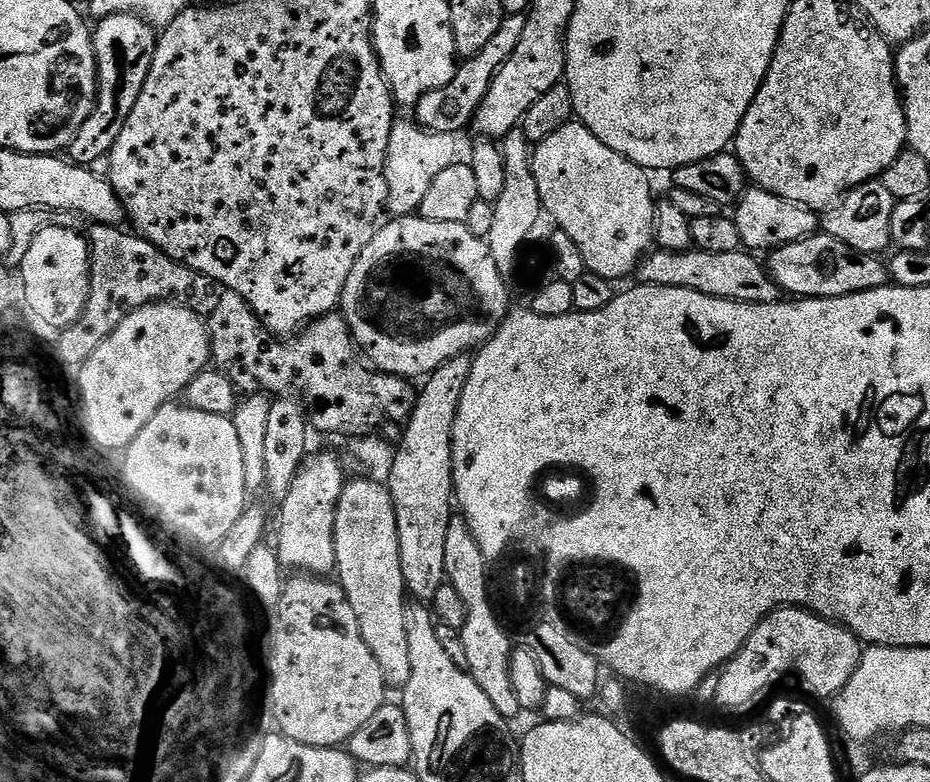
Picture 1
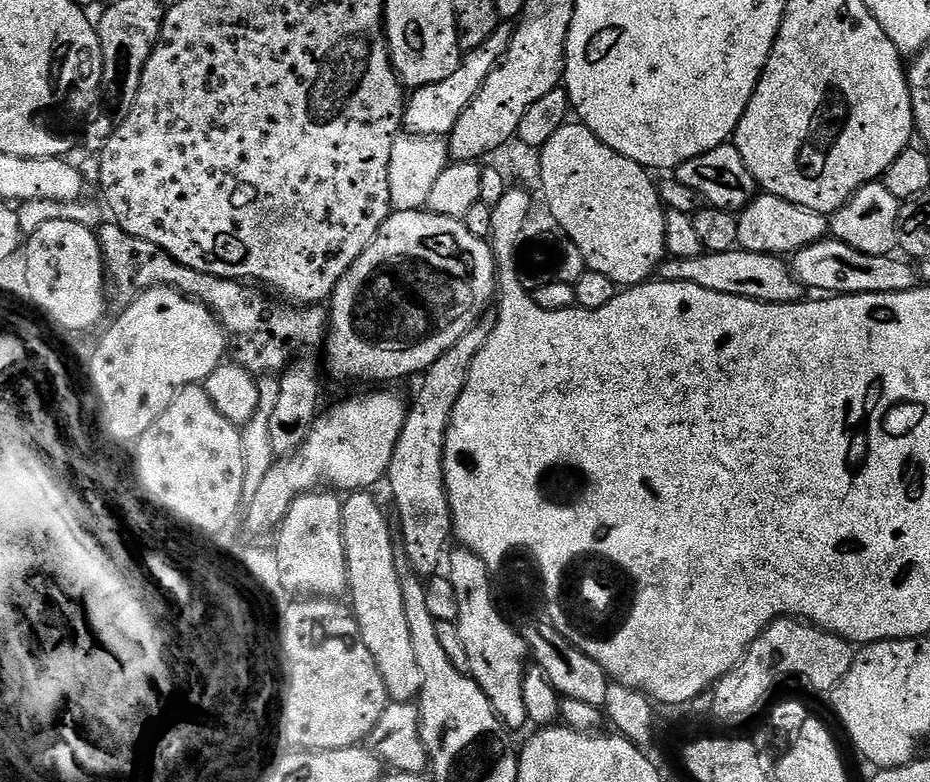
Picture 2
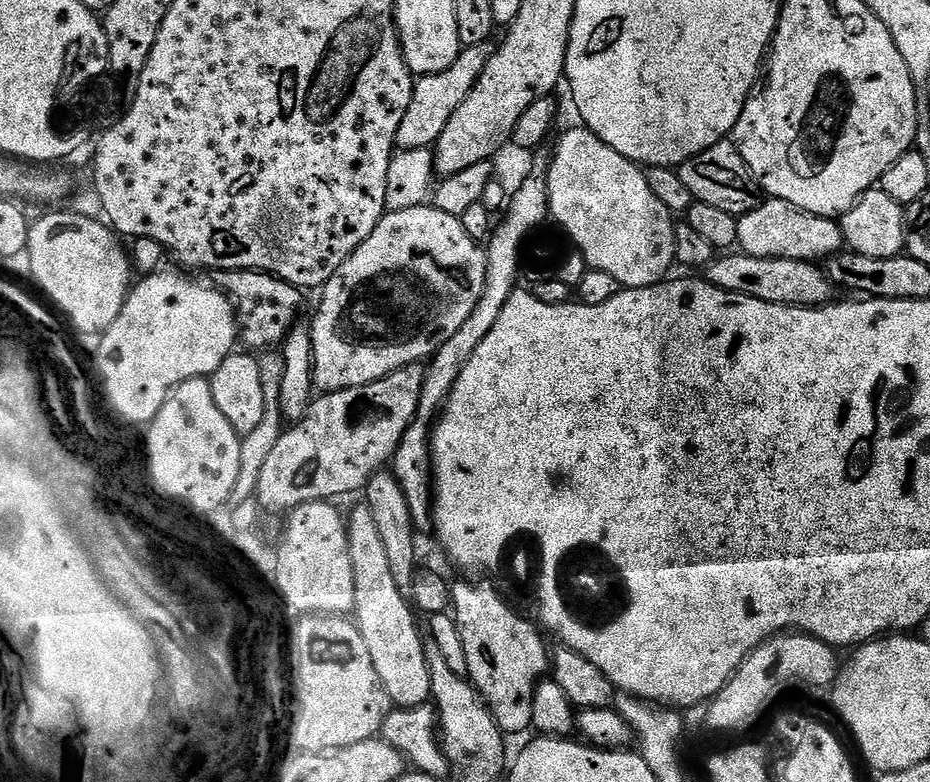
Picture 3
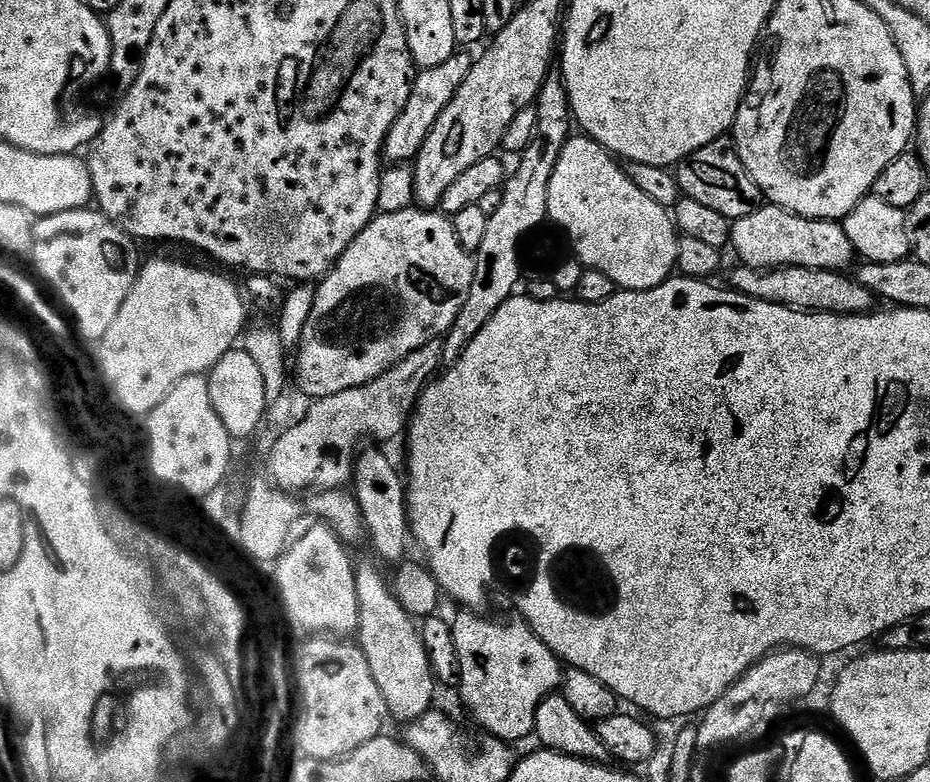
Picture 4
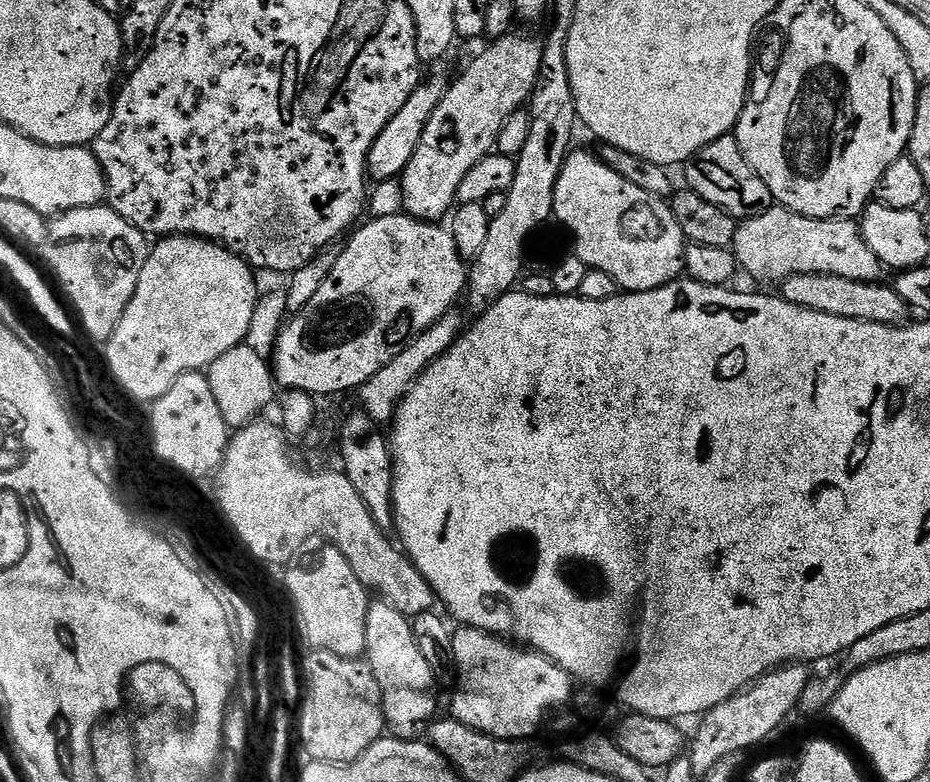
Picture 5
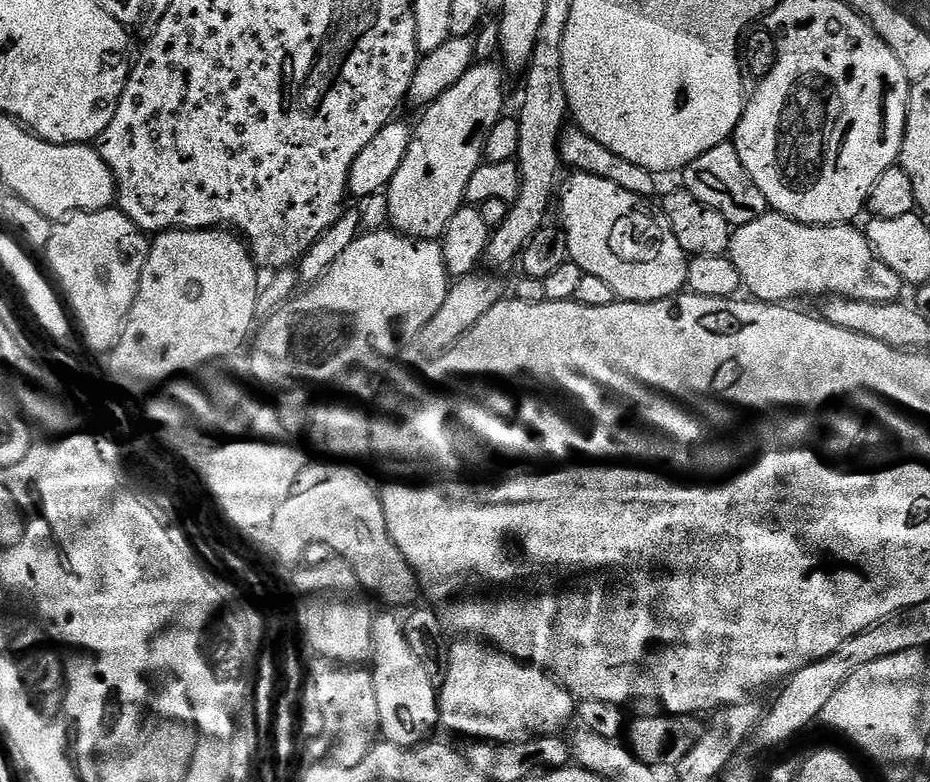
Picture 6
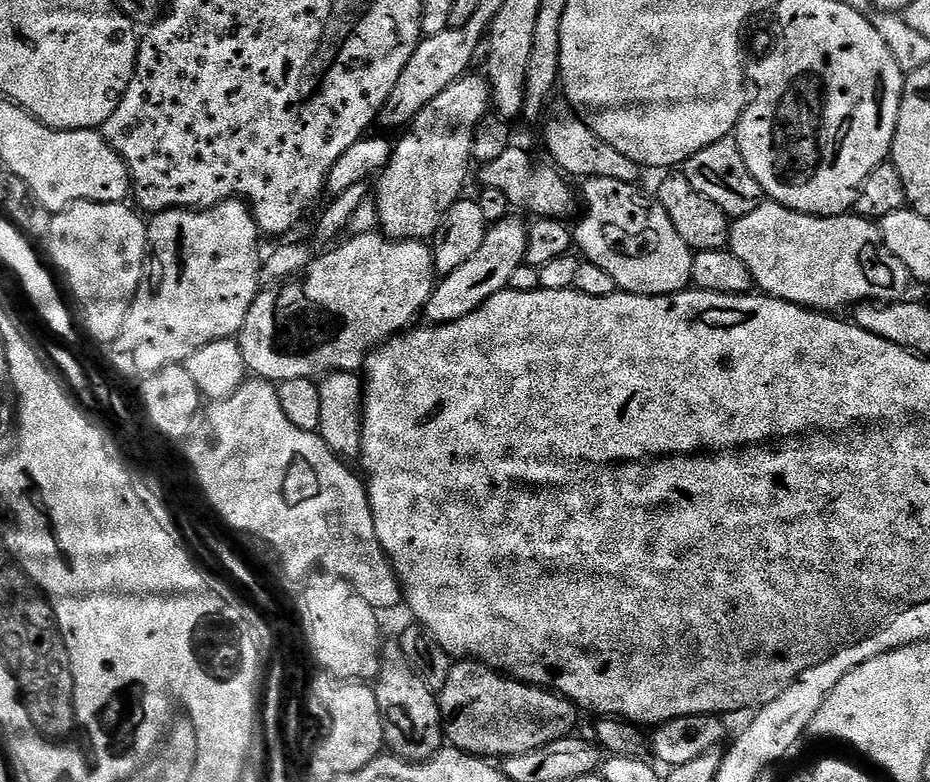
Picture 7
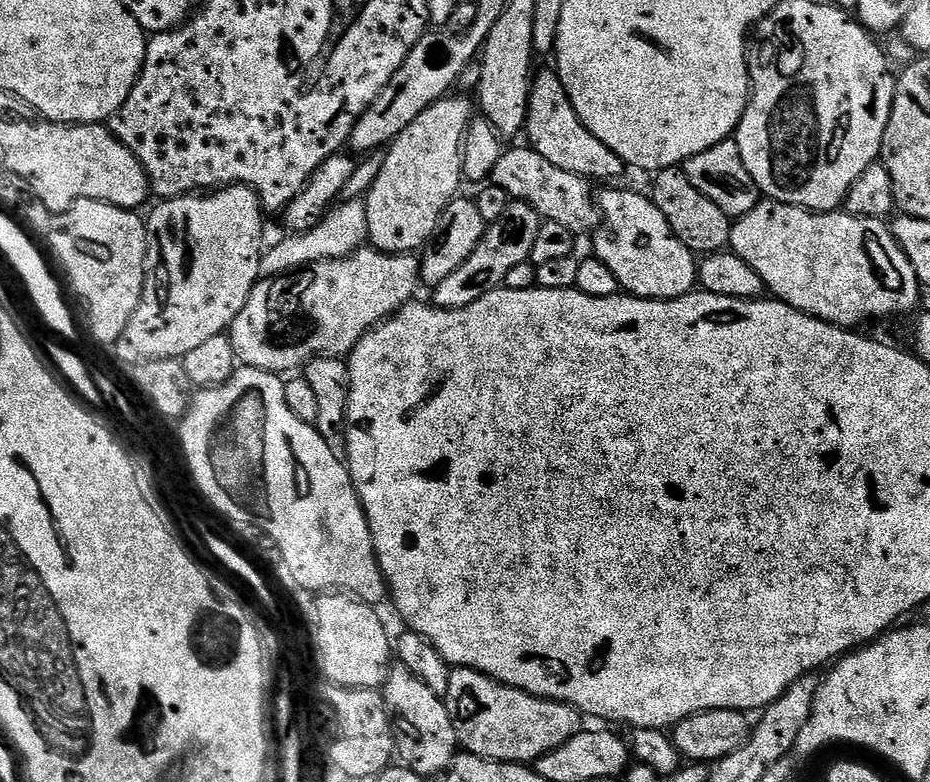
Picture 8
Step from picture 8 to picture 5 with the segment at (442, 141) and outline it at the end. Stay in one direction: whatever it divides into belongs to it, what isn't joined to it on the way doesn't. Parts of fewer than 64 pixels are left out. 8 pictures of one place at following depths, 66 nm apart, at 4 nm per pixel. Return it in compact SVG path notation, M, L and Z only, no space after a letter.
M504 35L482 49L469 62L468 69L449 83L442 102L430 114L418 150L414 150L414 158L399 177L403 211L415 220L440 222L453 211L462 178L495 149L502 122L529 103L544 45L532 36L514 35Z

